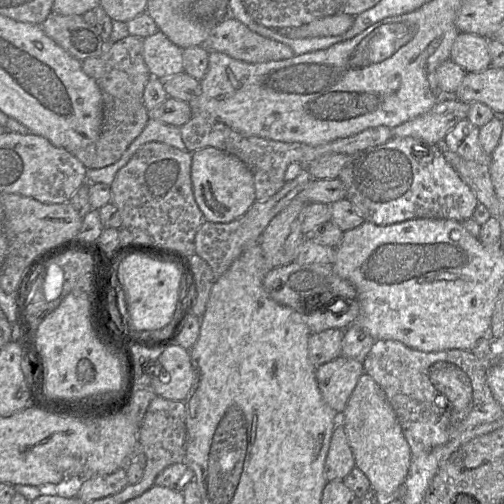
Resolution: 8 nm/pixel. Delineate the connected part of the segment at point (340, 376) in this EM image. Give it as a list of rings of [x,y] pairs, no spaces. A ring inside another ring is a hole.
[[[339,356],[316,368],[316,380],[324,401],[338,414],[347,402],[364,373],[363,363]]]

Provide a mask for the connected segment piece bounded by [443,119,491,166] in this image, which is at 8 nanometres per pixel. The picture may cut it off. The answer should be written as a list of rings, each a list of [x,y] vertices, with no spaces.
[[[468,119],[459,121],[444,137],[444,142],[448,148],[461,156],[463,159],[473,161],[478,164],[489,166],[491,154],[487,154],[479,143],[479,128]]]

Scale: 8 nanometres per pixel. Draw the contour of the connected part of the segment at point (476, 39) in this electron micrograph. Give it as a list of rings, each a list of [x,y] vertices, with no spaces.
[[[459,32],[451,47],[450,60],[461,66],[466,73],[486,70],[490,67],[488,38]]]

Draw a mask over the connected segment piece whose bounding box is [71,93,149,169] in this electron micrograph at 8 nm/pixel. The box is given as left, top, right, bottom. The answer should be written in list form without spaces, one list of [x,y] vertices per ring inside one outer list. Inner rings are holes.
[[[102,93],[102,124],[96,141],[85,148],[71,151],[87,169],[99,169],[118,161],[128,146],[145,128],[149,120],[143,101],[124,102],[107,93]]]

